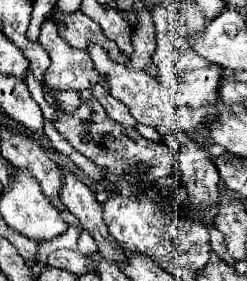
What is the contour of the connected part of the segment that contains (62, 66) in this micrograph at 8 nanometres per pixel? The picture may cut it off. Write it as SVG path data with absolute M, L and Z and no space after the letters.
M44 21L40 39L44 49L50 55L50 67L46 69L44 81L54 89L92 89L92 83L100 83L108 91L108 83L104 83L104 77L98 75L94 69L94 63L86 51L74 49L64 39L60 39L58 29L52 21Z

